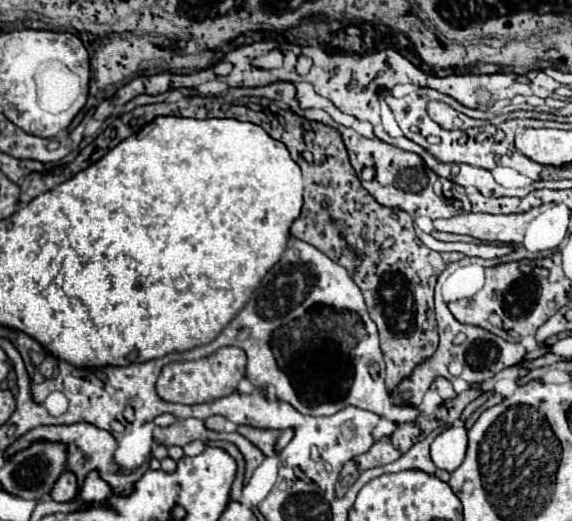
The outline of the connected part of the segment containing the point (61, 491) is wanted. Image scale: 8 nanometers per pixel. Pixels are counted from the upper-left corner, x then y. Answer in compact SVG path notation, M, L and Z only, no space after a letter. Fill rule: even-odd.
M64 471L64 473L60 475L60 479L56 481L56 485L54 485L54 489L52 489L50 495L52 495L52 499L58 501L58 503L76 499L76 495L78 495L78 489L76 489L76 477L72 477L72 473Z

